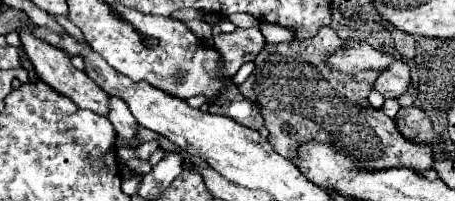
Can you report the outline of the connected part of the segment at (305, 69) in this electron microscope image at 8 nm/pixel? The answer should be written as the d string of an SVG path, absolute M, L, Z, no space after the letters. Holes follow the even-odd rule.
M321 28L317 36L309 38L309 40L291 40L291 42L281 42L281 44L265 44L265 48L259 52L259 56L255 58L255 72L251 74L251 78L247 80L249 86L241 84L239 92L249 98L251 102L257 100L257 104L261 106L261 114L265 118L265 128L269 130L269 142L273 144L273 148L287 160L293 162L293 146L297 146L297 142L309 142L309 140L317 140L317 142L329 142L333 148L341 150L345 156L353 158L353 164L361 170L389 170L389 168L407 168L413 170L417 174L421 174L421 170L429 170L433 168L433 148L431 144L419 144L419 142L411 142L405 140L405 136L397 130L397 122L389 116L385 116L381 110L371 108L367 96L373 90L373 78L377 74L373 72L361 72L361 74L339 74L329 70L323 64L323 58L327 52L331 52L331 48L339 48L337 44L341 44L343 40L335 34L335 30L331 28ZM289 122L295 126L295 136L285 136L281 126Z

